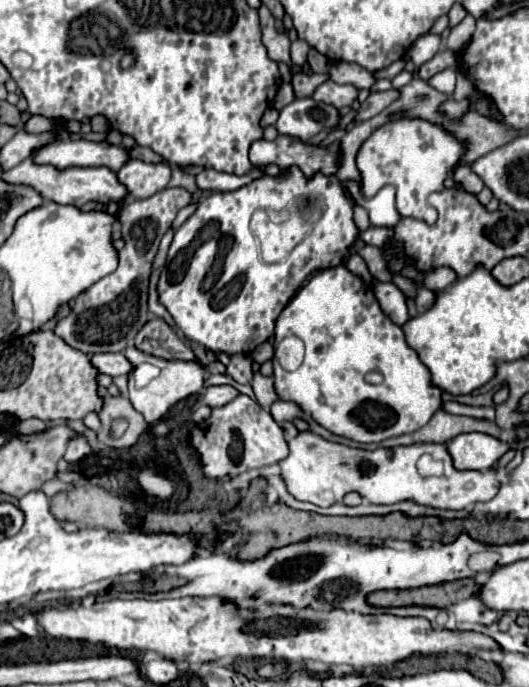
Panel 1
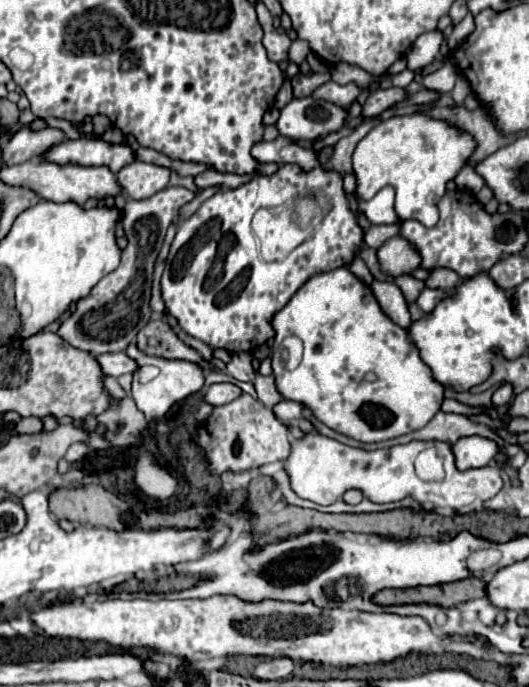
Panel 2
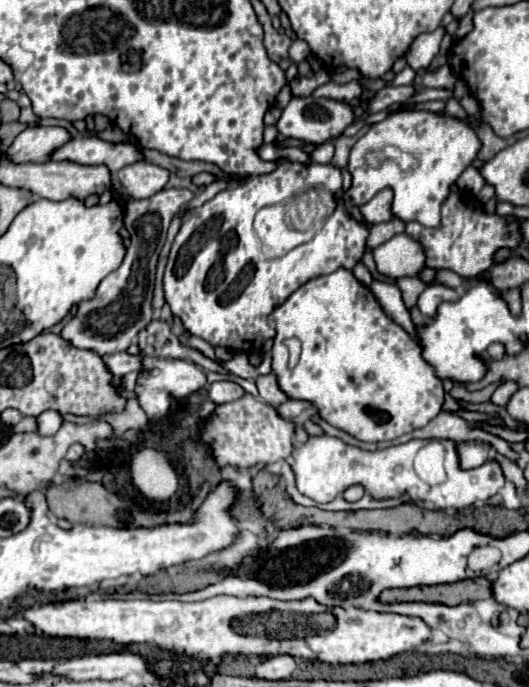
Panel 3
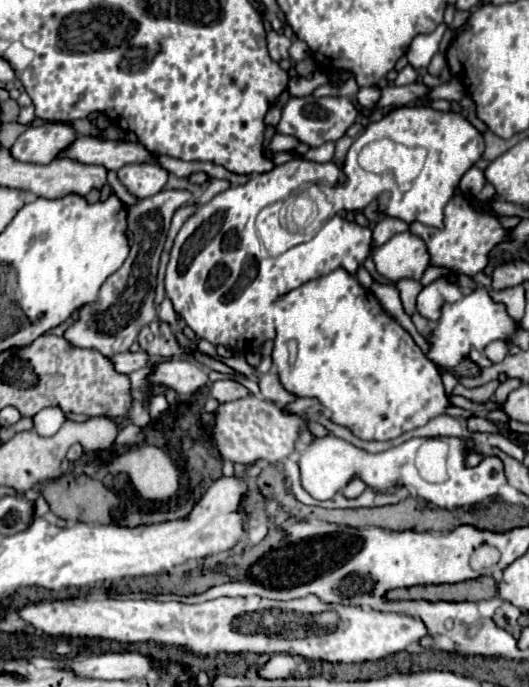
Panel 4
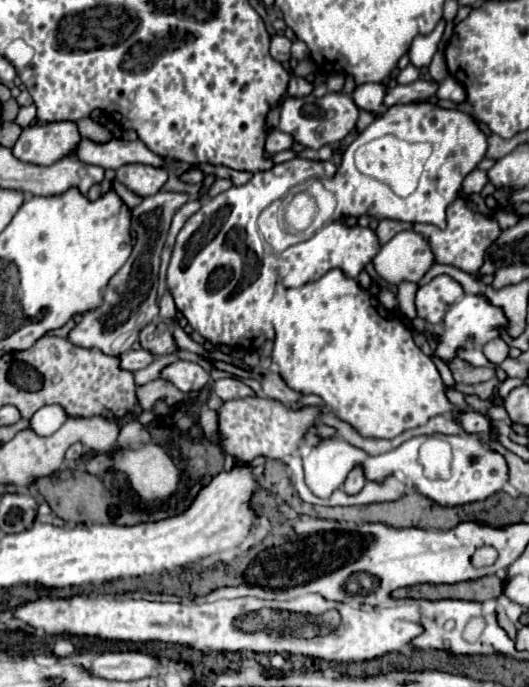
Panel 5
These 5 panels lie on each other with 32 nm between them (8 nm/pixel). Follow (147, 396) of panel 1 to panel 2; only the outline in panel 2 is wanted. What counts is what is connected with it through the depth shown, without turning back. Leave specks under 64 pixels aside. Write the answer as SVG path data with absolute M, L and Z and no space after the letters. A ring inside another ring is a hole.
M130 344L126 348L126 354L136 360L136 364L150 364L150 366L158 366L160 374L150 380L148 384L132 384L132 400L136 402L136 408L140 412L144 412L148 422L156 422L160 420L166 412L171 408L174 402L179 402L192 394L196 394L202 386L204 386L204 372L198 364L192 362L184 362L184 360L166 360L166 358L156 358L156 356L148 356L144 352L140 352L136 348L136 344ZM188 370L188 372L184 372Z

